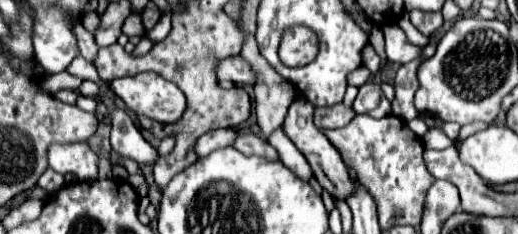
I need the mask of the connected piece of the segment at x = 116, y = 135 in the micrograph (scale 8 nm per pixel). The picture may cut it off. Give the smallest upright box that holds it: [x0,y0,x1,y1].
[111,107,157,165]

